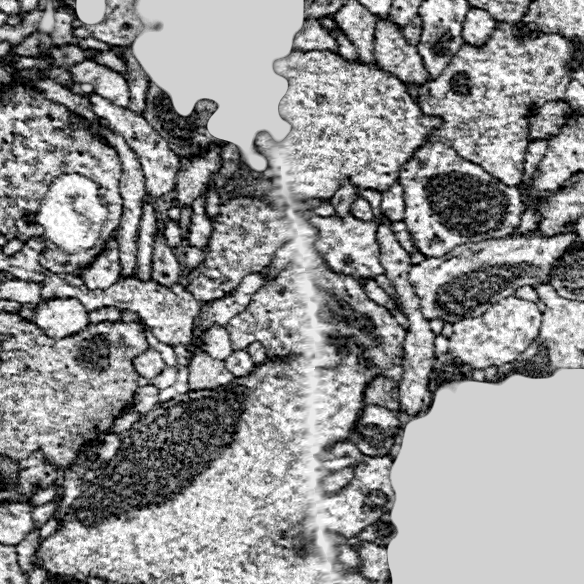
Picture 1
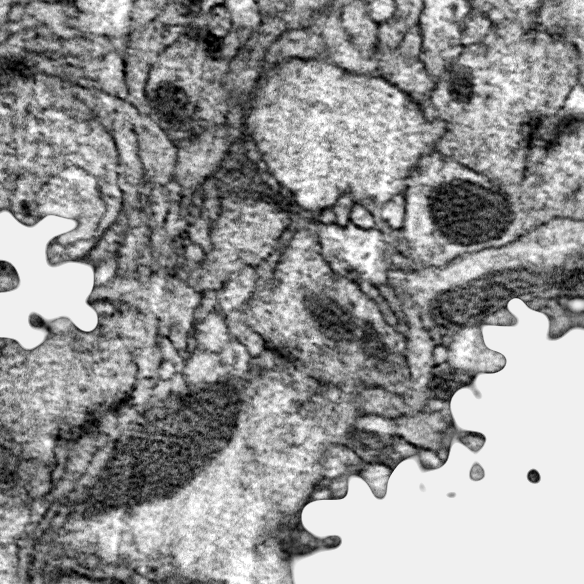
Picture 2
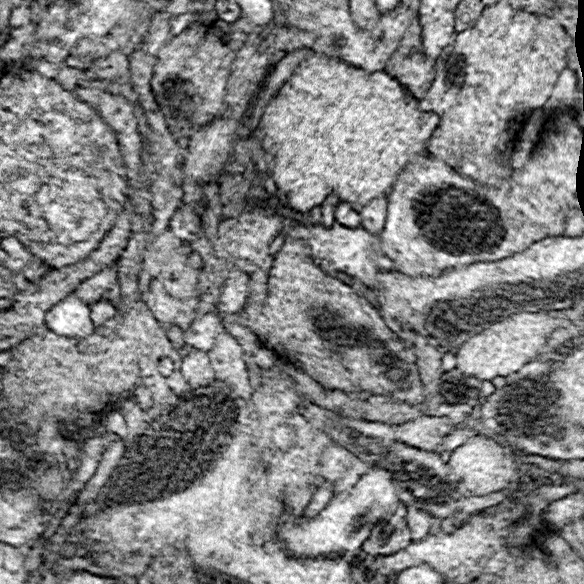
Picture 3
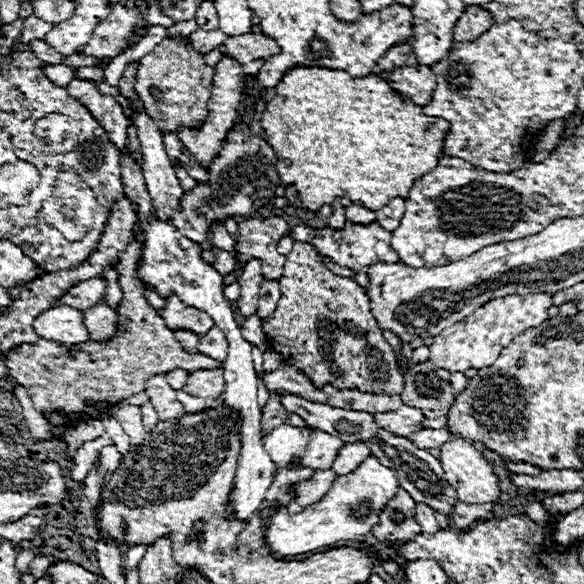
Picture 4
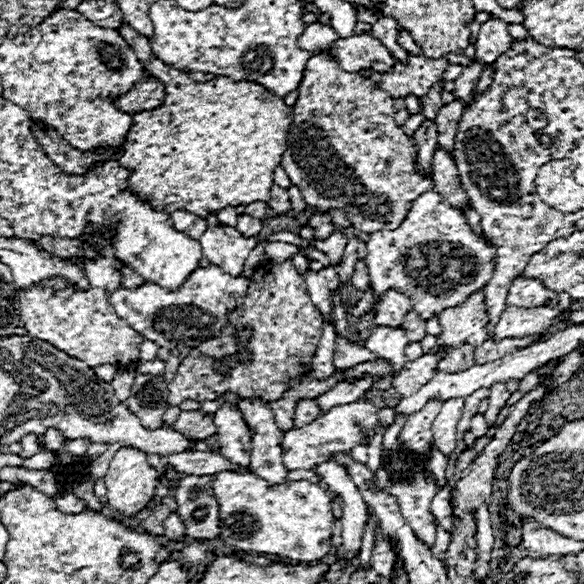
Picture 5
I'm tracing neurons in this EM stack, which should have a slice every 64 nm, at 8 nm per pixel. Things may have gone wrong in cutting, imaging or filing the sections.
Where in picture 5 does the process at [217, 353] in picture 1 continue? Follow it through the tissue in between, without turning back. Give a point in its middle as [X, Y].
[384, 341]

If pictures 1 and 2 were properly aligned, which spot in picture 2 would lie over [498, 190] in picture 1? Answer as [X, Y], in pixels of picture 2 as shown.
[499, 198]

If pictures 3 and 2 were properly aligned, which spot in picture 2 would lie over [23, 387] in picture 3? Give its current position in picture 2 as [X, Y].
[15, 385]

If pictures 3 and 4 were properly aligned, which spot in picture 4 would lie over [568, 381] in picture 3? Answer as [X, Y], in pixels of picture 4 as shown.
[541, 376]

